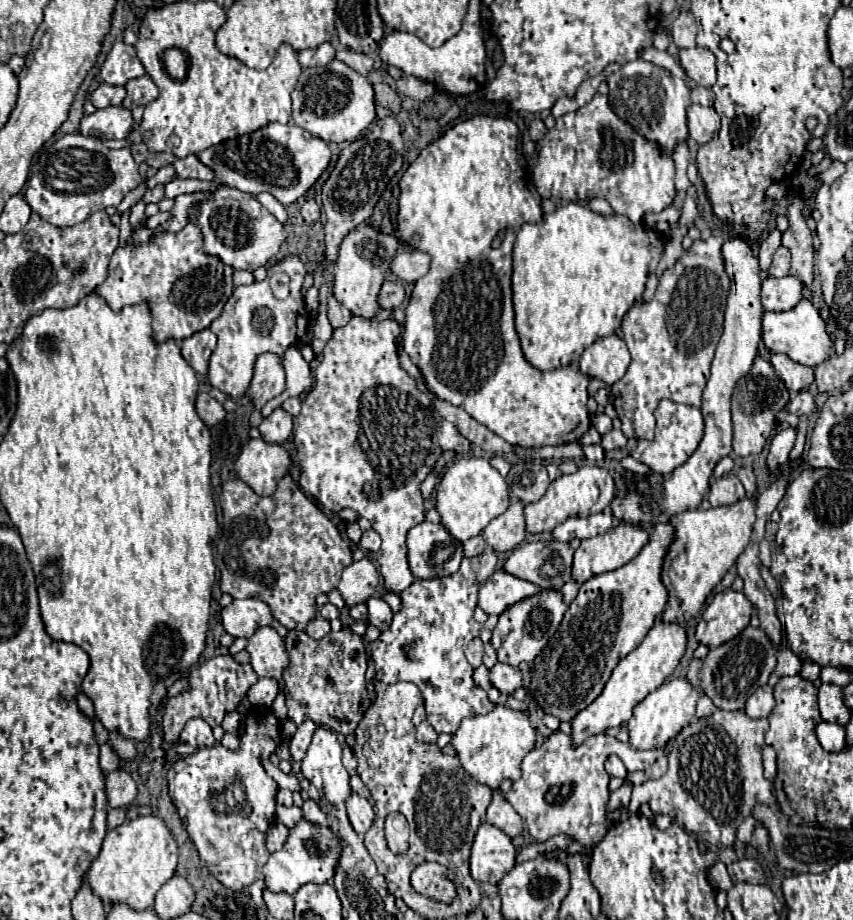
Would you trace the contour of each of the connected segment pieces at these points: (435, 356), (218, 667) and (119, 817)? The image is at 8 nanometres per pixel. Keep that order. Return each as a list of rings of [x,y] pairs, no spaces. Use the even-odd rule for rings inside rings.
[[[477,115],[473,119],[461,121],[455,127],[451,127],[445,135],[441,135],[437,141],[429,143],[421,155],[409,165],[401,179],[401,197],[399,197],[399,233],[403,241],[407,241],[411,247],[425,251],[431,255],[431,269],[425,277],[421,277],[411,293],[409,305],[405,309],[405,331],[403,331],[403,349],[405,353],[413,359],[413,363],[421,369],[421,375],[427,383],[427,387],[443,401],[449,401],[455,407],[465,409],[475,421],[481,425],[489,427],[493,433],[509,441],[511,445],[519,447],[545,447],[545,445],[563,445],[563,443],[573,443],[583,437],[583,433],[591,427],[589,413],[587,413],[587,385],[589,377],[583,375],[581,371],[575,371],[571,367],[559,367],[553,371],[539,371],[533,365],[527,363],[521,351],[521,343],[515,331],[513,323],[513,303],[511,303],[511,249],[515,243],[515,235],[521,229],[523,221],[525,223],[537,223],[543,217],[541,211],[541,197],[535,191],[535,185],[531,183],[529,175],[519,167],[517,163],[517,125],[507,119],[507,117],[487,117],[487,115]]]
[[[221,655],[221,657],[213,657],[213,659],[205,661],[203,665],[193,667],[191,673],[189,673],[189,681],[191,681],[189,691],[185,691],[177,697],[169,697],[167,703],[165,703],[163,731],[165,731],[165,741],[169,741],[173,745],[177,745],[185,723],[193,717],[205,719],[211,727],[221,725],[225,713],[231,713],[239,707],[239,703],[247,695],[249,687],[255,685],[259,681],[259,677],[249,663],[241,665],[231,655]]]
[[[109,809],[109,815],[107,815],[107,827],[109,829],[119,827],[123,821],[125,821],[125,809]]]

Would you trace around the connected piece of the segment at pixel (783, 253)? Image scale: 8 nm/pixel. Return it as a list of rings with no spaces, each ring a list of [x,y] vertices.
[[[781,245],[773,255],[769,277],[785,277],[785,275],[789,275],[789,249]]]

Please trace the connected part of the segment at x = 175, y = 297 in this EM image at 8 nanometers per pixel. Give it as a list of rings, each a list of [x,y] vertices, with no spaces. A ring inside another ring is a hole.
[[[189,223],[189,227],[175,235],[161,233],[157,237],[153,237],[151,229],[141,225],[133,231],[127,247],[115,249],[109,263],[109,275],[95,293],[103,297],[115,313],[125,305],[147,303],[153,315],[153,339],[165,343],[167,339],[181,341],[207,329],[211,321],[219,317],[235,289],[231,277],[231,267],[225,267],[217,257],[205,255],[201,231],[197,231],[195,223]],[[135,241],[139,241],[137,247]]]

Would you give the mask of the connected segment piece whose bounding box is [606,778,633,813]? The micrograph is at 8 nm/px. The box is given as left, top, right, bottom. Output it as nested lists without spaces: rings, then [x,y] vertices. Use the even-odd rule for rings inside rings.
[[[627,778],[624,781],[624,785],[616,791],[611,792],[606,813],[615,811],[615,809],[618,809],[621,805],[625,805],[625,803],[626,807],[628,807],[633,785]]]

